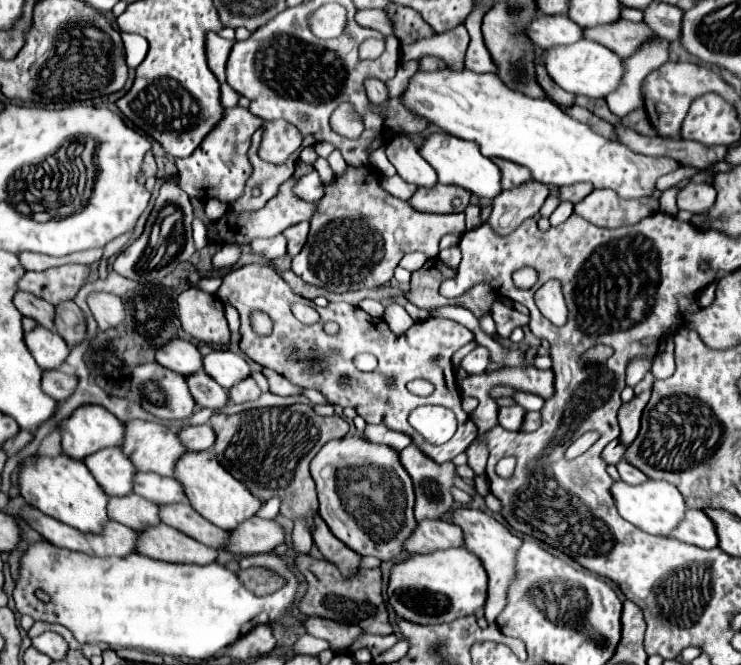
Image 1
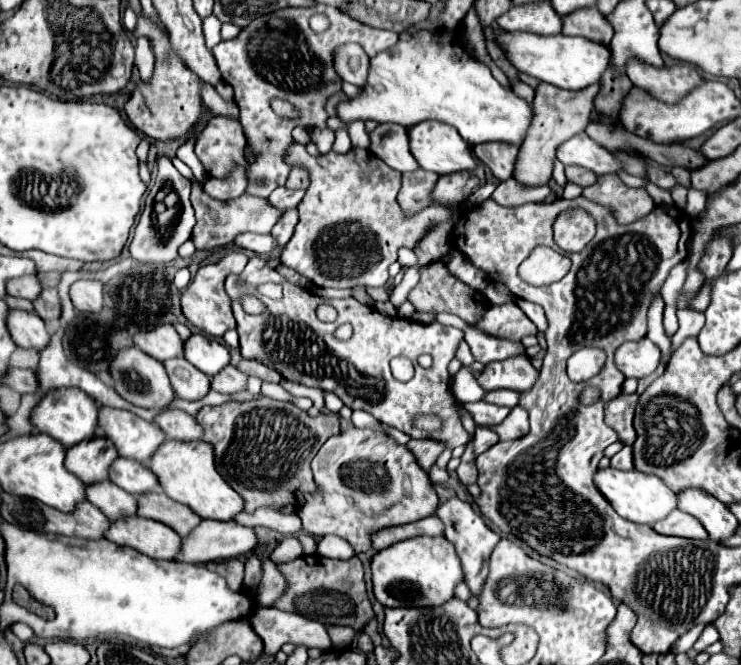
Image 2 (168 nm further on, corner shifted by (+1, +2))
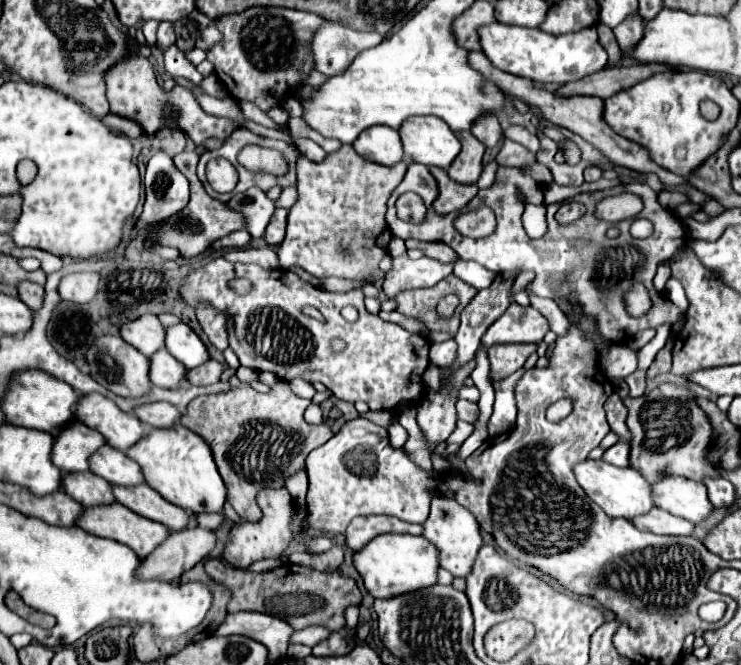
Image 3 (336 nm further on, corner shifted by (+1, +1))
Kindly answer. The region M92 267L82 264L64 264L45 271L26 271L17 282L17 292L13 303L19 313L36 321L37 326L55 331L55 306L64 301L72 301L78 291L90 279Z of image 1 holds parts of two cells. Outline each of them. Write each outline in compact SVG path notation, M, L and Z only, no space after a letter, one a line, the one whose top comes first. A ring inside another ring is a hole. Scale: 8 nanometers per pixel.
M64 264L45 271L26 271L17 282L17 292L41 297L51 305L72 301L90 279L92 267L82 264Z
M20 291L15 292L13 303L20 314L34 319L37 326L55 331L55 306L50 302L46 302L36 295Z

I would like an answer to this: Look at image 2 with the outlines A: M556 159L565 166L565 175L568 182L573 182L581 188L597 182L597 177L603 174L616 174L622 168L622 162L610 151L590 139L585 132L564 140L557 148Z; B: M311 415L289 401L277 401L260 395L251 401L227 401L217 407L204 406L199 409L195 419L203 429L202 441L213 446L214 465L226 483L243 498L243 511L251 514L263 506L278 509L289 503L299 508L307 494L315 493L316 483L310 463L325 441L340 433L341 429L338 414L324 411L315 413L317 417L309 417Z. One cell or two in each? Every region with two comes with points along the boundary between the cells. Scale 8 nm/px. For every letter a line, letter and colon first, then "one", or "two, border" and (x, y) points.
A: two, border (565, 166), (582, 166), (585, 169), (590, 169), (597, 176)
B: one

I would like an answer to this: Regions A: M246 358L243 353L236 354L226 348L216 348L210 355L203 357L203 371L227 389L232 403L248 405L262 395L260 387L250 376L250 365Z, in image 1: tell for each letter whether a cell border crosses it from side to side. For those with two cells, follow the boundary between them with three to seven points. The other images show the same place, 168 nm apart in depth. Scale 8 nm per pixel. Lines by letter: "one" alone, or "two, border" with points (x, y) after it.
A: two, border (251, 376), (247, 376), (227, 390)

